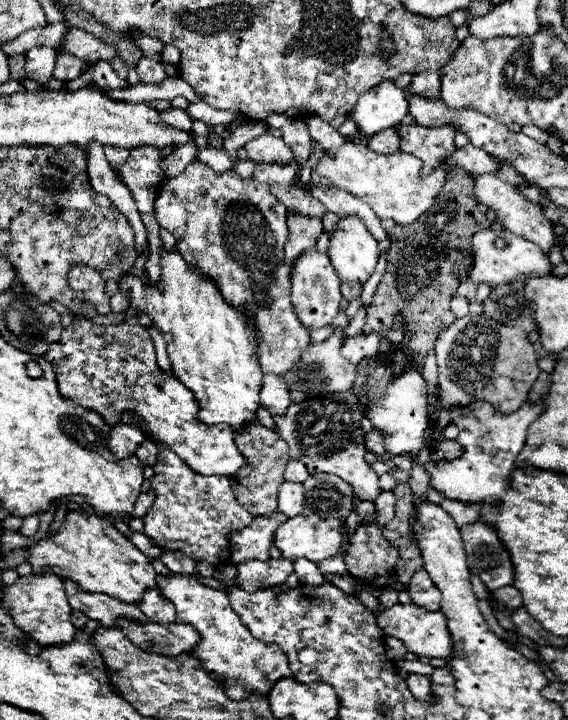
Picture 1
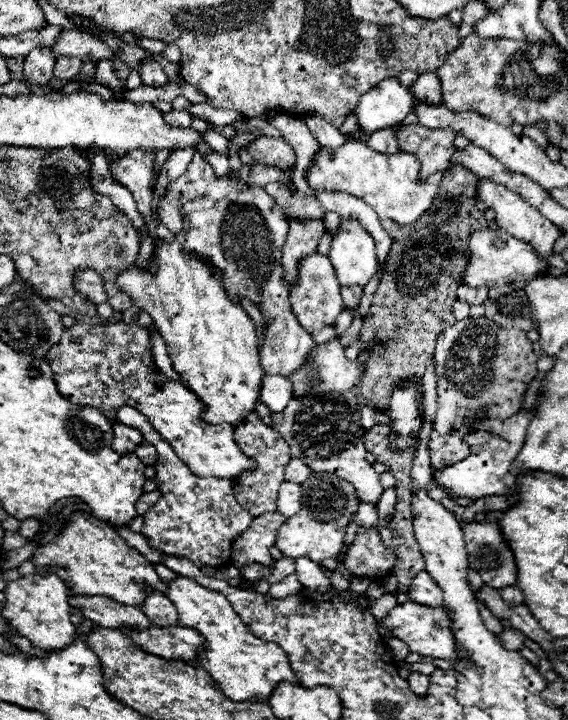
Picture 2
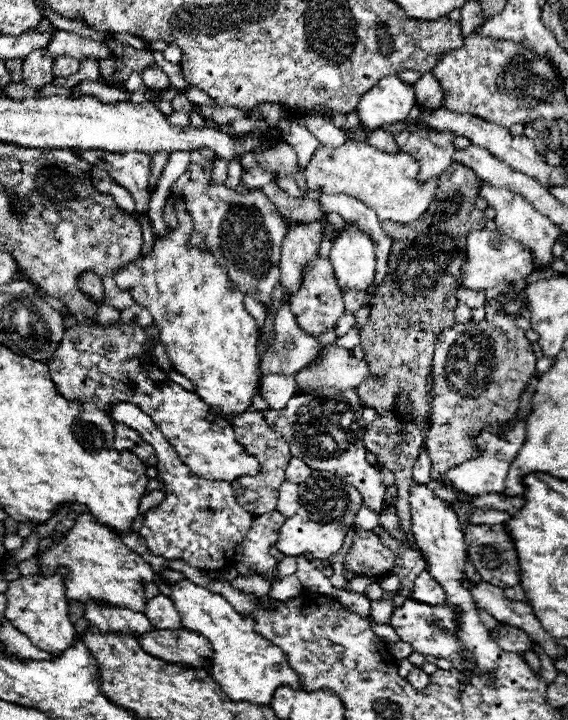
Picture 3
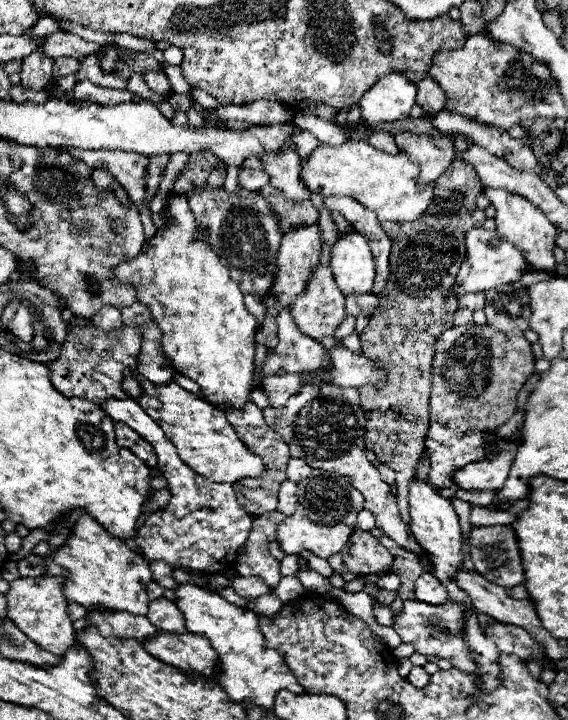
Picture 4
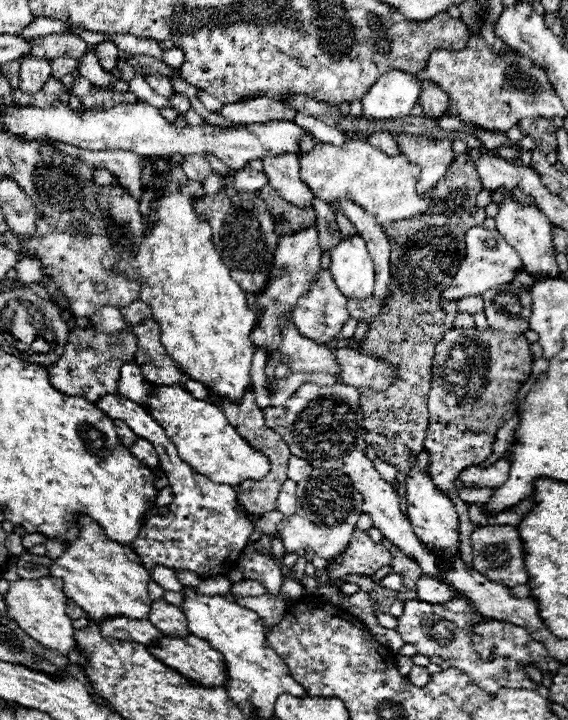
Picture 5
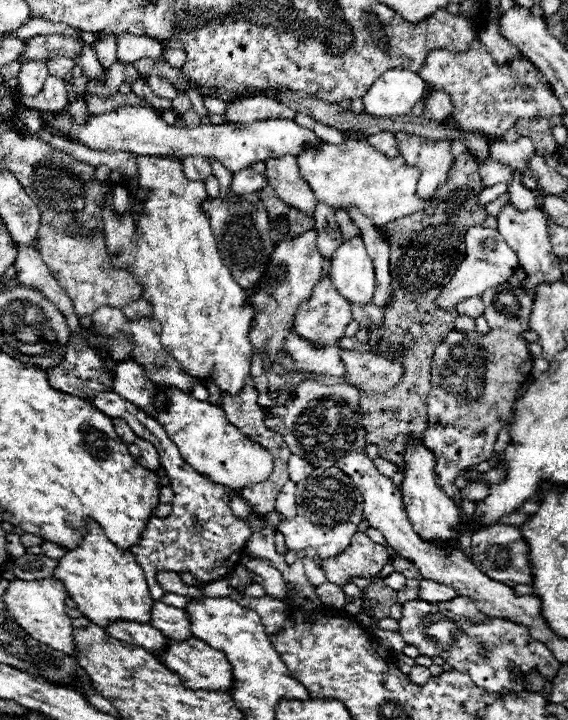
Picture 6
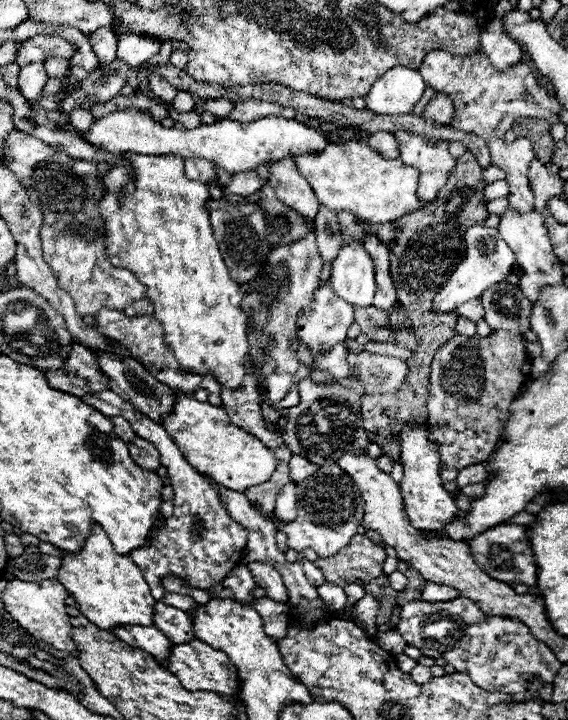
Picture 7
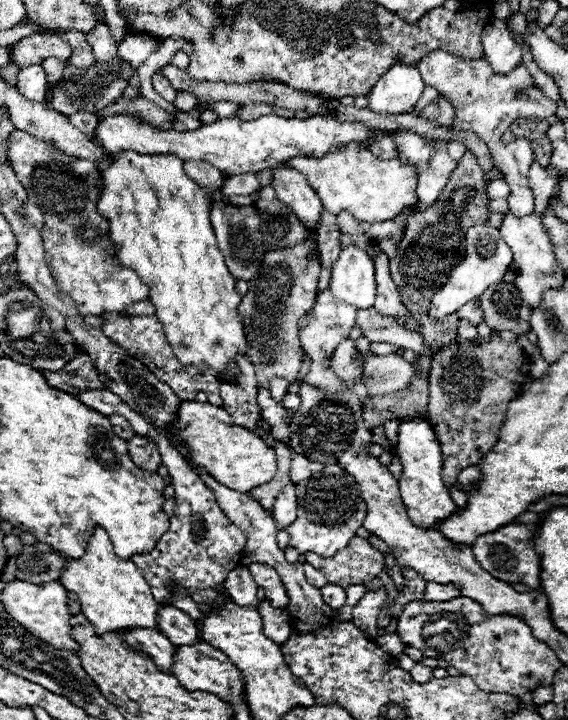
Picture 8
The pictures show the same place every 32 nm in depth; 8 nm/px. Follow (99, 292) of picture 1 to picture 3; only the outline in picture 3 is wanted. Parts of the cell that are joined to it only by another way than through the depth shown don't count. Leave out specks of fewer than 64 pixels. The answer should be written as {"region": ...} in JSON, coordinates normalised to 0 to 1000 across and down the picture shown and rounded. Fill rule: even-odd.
{"region":[[[148,378],[141,381],[141,403],[155,406],[162,417],[180,417],[183,414],[183,400],[176,383],[165,383],[165,378]],[[180,422],[176,428],[173,428],[173,433],[169,433],[169,442],[173,442],[173,450],[176,453],[197,453],[197,450],[208,450],[211,444],[211,433],[208,431],[201,431],[197,425],[190,425],[190,422]]]}

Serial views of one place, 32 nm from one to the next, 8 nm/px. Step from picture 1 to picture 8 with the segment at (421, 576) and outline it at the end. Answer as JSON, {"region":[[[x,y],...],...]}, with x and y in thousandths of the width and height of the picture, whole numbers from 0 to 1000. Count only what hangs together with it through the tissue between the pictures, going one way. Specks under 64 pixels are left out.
{"region":[[[754,808],[746,819],[746,833],[796,833],[810,828],[810,819],[796,811],[771,811],[771,808]]]}

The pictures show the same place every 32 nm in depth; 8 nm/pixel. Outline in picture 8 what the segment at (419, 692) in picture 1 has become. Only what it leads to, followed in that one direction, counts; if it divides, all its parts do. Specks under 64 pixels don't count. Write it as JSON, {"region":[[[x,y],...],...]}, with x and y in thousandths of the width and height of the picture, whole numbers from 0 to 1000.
{"region":[[[732,922],[725,931],[722,931],[722,939],[725,944],[732,944],[736,950],[746,950],[754,944],[761,944],[761,928],[746,925],[746,922]]]}

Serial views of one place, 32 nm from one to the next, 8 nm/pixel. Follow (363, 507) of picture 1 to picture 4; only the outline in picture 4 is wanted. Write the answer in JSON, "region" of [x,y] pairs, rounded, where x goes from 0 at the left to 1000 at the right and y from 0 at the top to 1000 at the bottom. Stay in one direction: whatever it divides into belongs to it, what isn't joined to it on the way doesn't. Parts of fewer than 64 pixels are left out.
{"region":[[[637,707],[630,714],[627,732],[637,736],[653,736],[660,733],[658,715],[650,710]]]}

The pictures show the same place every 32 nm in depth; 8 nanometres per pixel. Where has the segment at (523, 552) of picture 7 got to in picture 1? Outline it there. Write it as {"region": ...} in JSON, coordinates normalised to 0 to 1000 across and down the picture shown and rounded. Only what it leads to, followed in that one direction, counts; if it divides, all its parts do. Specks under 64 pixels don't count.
{"region":[[[835,725],[810,733],[817,750],[824,792],[842,800],[859,819],[873,819],[905,808],[905,789],[894,764],[877,750],[866,731]]]}

